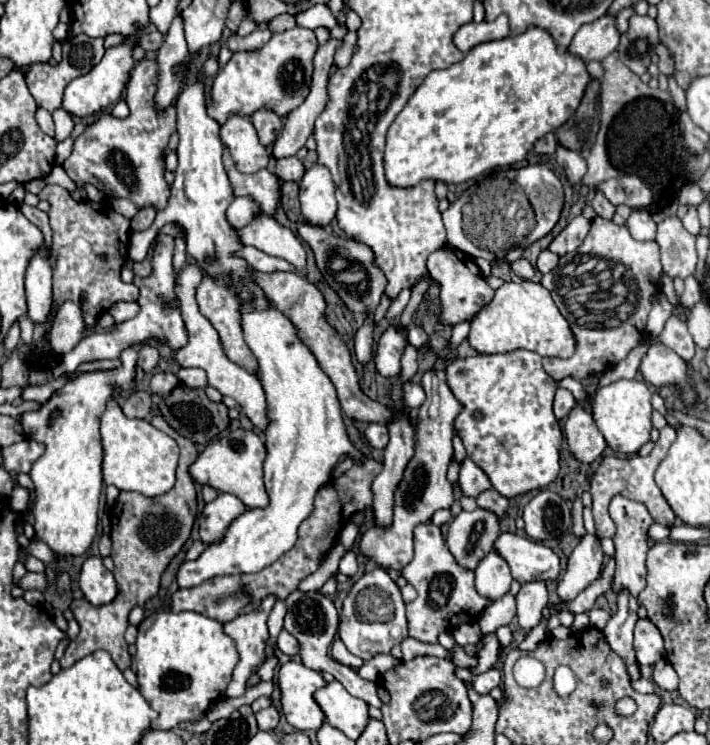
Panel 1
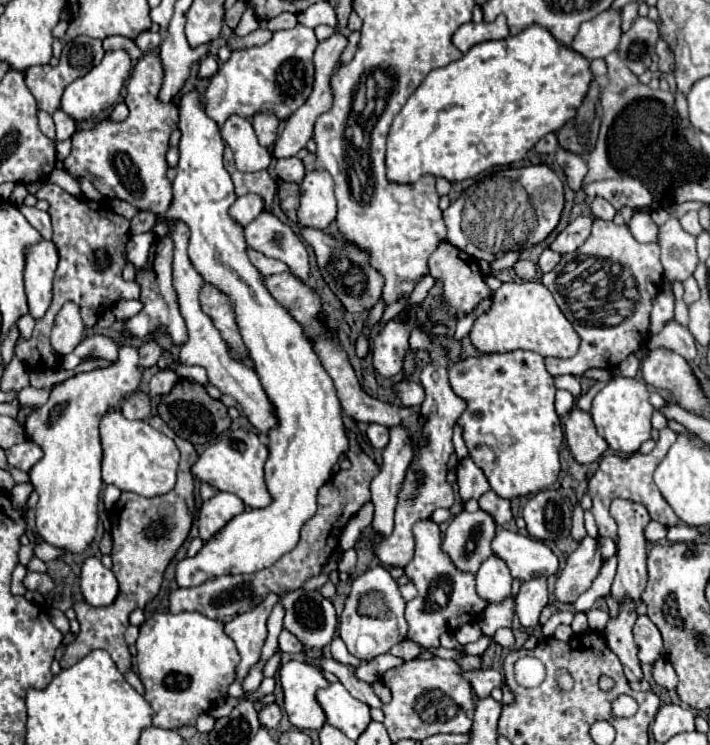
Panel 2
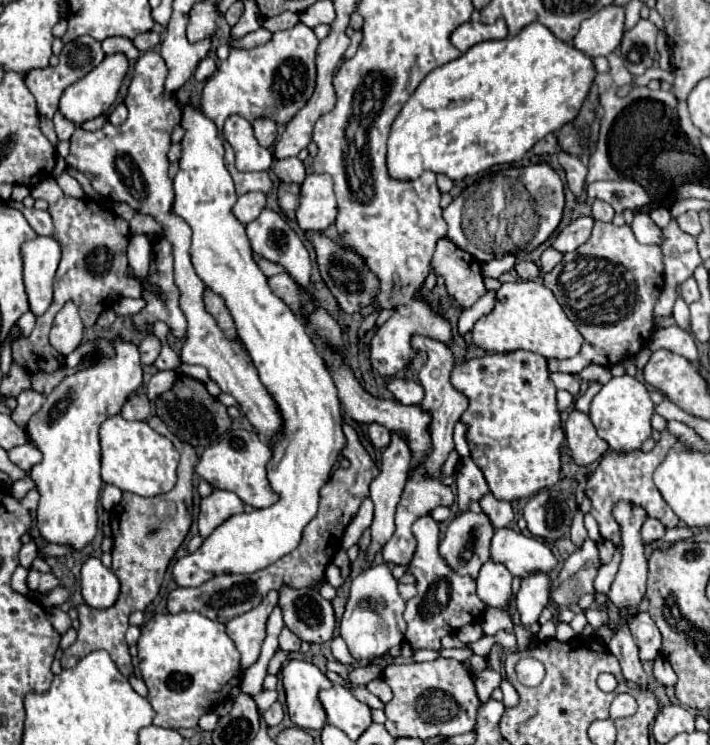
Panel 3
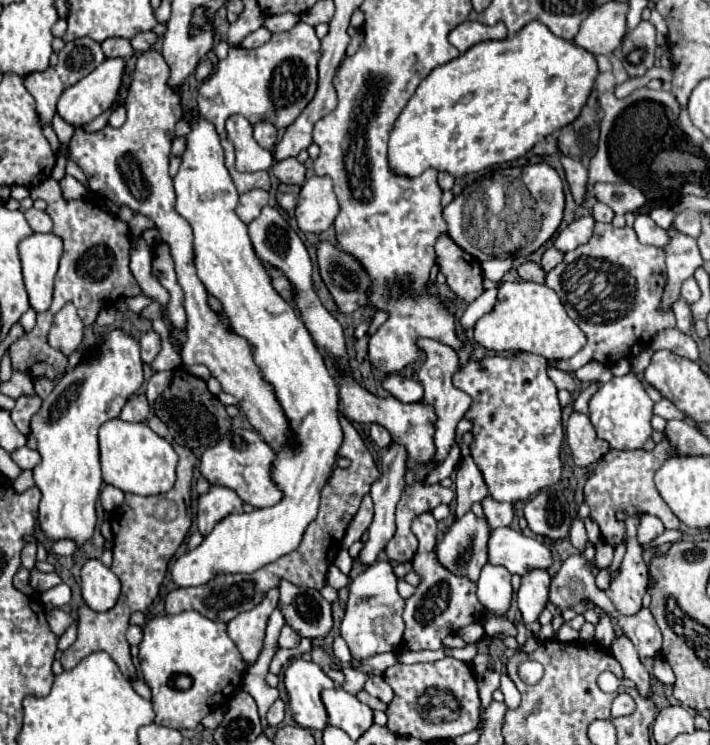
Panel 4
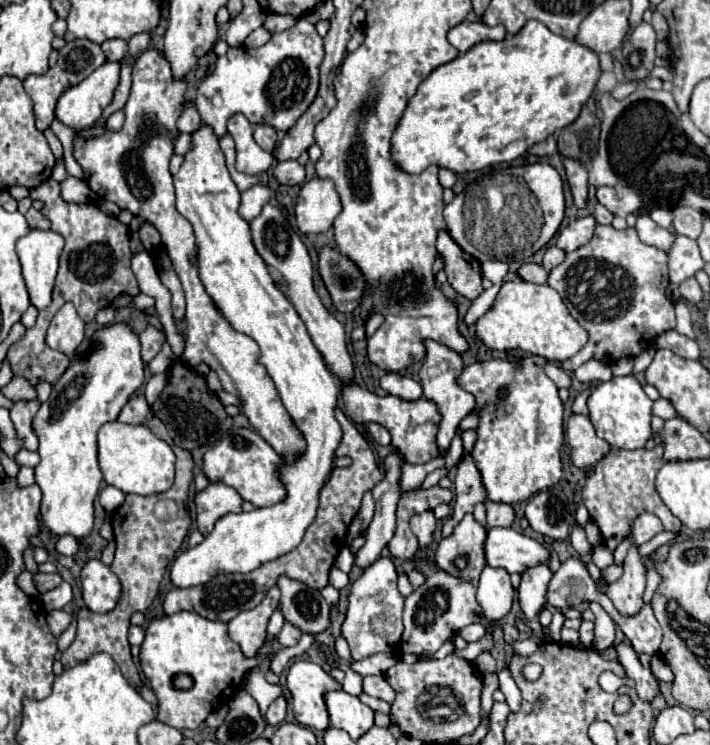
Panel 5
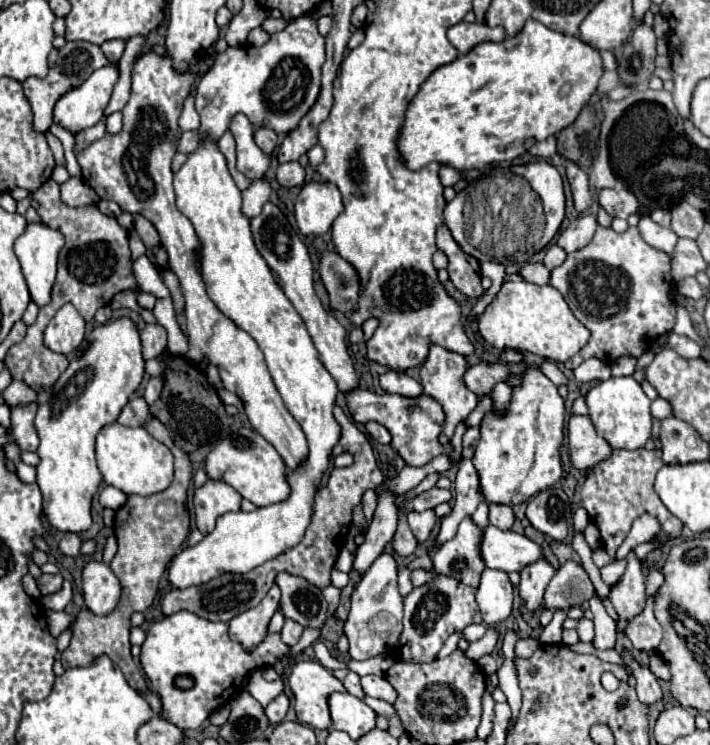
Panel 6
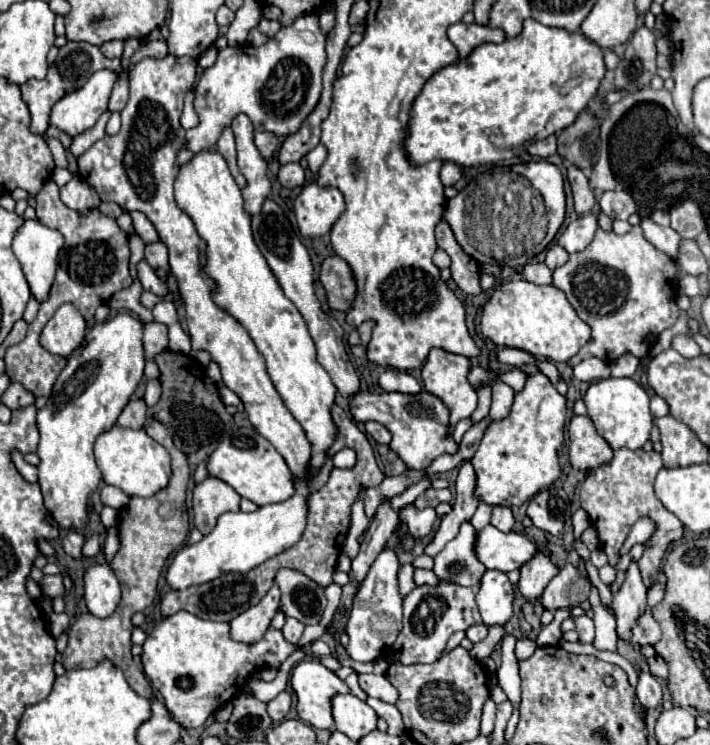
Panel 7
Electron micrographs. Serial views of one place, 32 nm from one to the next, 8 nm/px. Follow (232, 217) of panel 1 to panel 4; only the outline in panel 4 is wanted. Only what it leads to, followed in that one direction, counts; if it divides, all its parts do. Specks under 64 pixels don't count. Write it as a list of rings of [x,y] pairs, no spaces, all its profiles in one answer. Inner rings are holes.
[[[242,194],[236,212],[248,224],[250,220],[254,220],[260,214],[260,210],[266,204],[268,204],[268,194]]]

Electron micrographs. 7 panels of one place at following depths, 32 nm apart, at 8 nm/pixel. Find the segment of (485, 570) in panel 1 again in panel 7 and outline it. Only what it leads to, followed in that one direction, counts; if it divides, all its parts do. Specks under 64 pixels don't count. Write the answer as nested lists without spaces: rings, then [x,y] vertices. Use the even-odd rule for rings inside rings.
[[[486,570],[480,592],[476,594],[476,602],[486,626],[506,624],[514,614],[514,588],[506,574],[498,570]]]

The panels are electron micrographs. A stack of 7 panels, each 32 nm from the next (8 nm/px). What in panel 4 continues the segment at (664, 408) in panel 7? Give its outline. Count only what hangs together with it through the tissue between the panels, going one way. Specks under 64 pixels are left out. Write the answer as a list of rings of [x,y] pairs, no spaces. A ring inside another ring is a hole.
[[[666,400],[654,404],[654,414],[662,416],[664,420],[670,420],[670,418],[686,418],[672,402],[666,402]]]

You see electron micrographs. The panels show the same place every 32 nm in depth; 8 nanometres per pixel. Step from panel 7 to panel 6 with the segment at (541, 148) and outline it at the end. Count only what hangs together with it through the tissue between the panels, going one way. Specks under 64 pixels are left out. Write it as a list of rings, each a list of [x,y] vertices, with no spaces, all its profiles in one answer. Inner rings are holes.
[[[550,136],[542,142],[536,142],[530,150],[528,150],[532,156],[540,156],[540,158],[550,158],[552,154],[556,154],[556,138]]]

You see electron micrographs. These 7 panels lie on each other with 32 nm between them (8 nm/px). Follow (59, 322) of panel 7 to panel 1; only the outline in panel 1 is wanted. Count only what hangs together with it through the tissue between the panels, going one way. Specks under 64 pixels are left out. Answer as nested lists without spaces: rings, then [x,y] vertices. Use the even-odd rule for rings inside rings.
[[[64,302],[54,316],[50,330],[50,346],[56,354],[68,354],[84,336],[82,310],[76,302]]]

